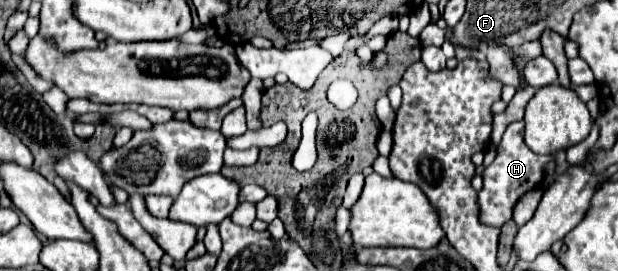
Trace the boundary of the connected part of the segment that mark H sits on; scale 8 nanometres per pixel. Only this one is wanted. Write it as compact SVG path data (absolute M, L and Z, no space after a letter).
M513 122L507 126L503 140L497 146L497 156L493 160L491 166L487 166L483 170L483 188L477 194L477 204L479 204L479 218L481 224L485 226L493 226L493 228L501 228L507 220L513 218L513 206L519 202L519 198L533 190L535 186L539 186L545 178L545 168L549 162L555 160L555 156L547 154L547 156L539 156L535 152L531 152L525 142L523 142L523 122Z

